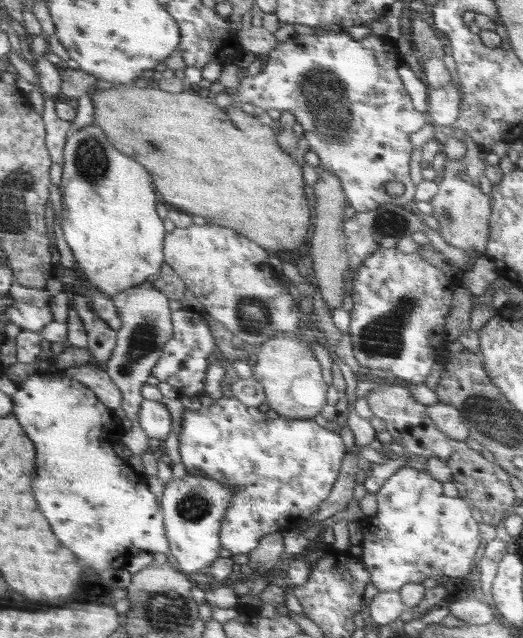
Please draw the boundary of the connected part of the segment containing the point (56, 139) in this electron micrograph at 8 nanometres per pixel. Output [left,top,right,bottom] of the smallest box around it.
[44,91,72,187]

